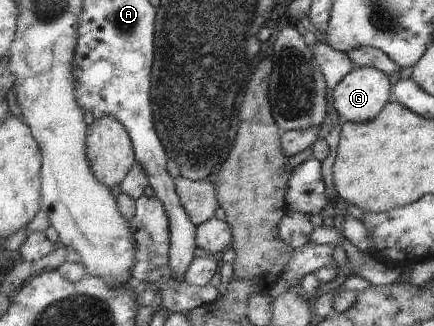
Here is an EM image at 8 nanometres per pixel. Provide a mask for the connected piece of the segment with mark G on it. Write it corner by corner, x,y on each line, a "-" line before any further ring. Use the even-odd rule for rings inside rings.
354,68
336,88
335,106
347,121
371,122
391,103
393,91
393,80
383,70

